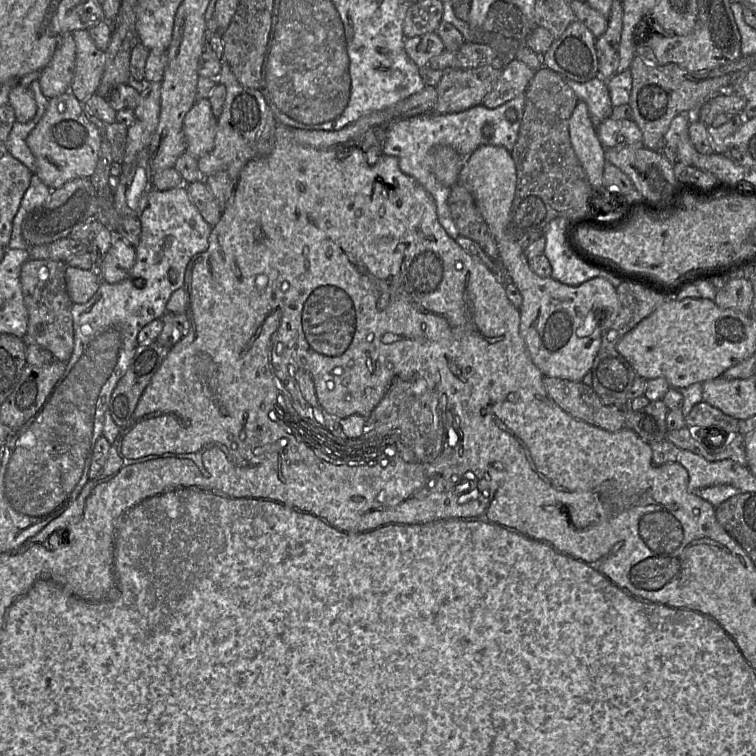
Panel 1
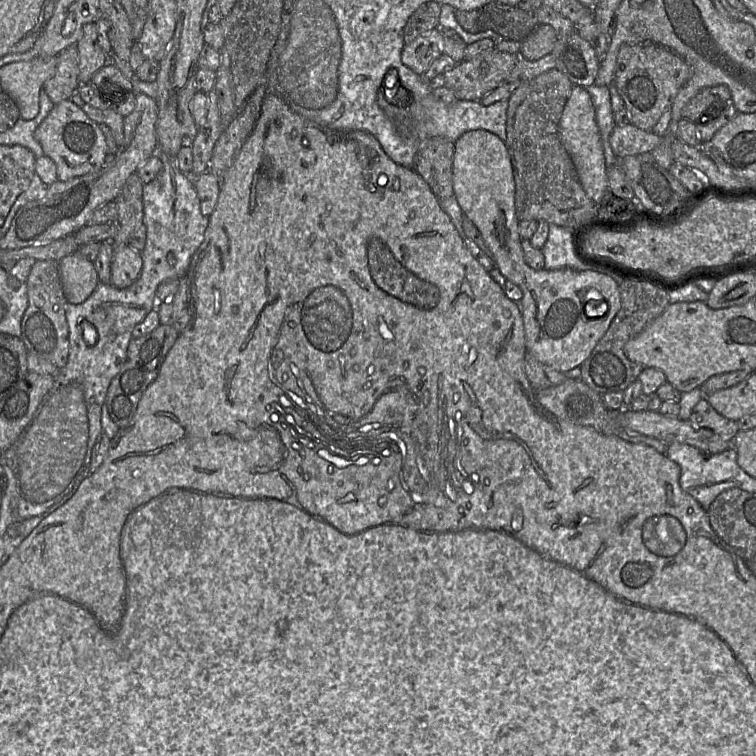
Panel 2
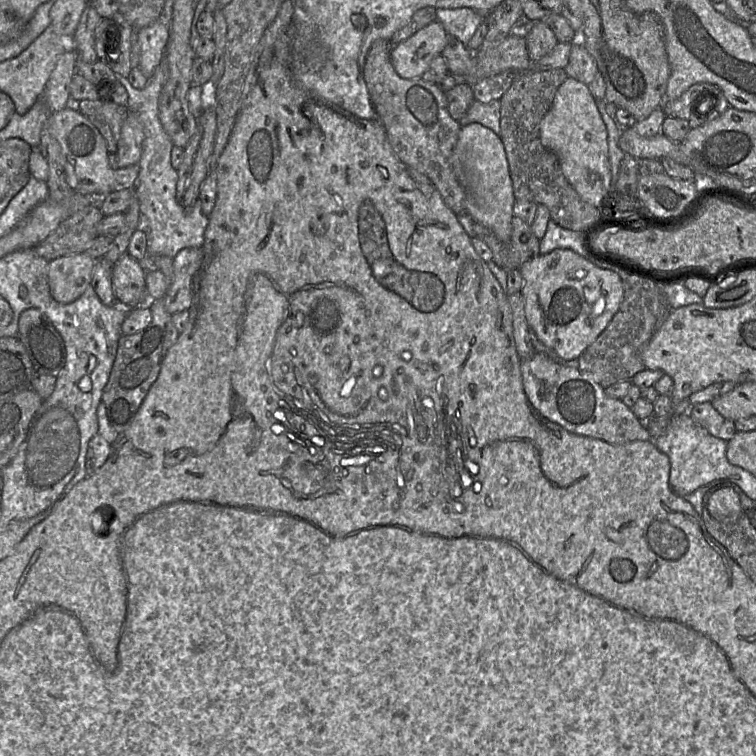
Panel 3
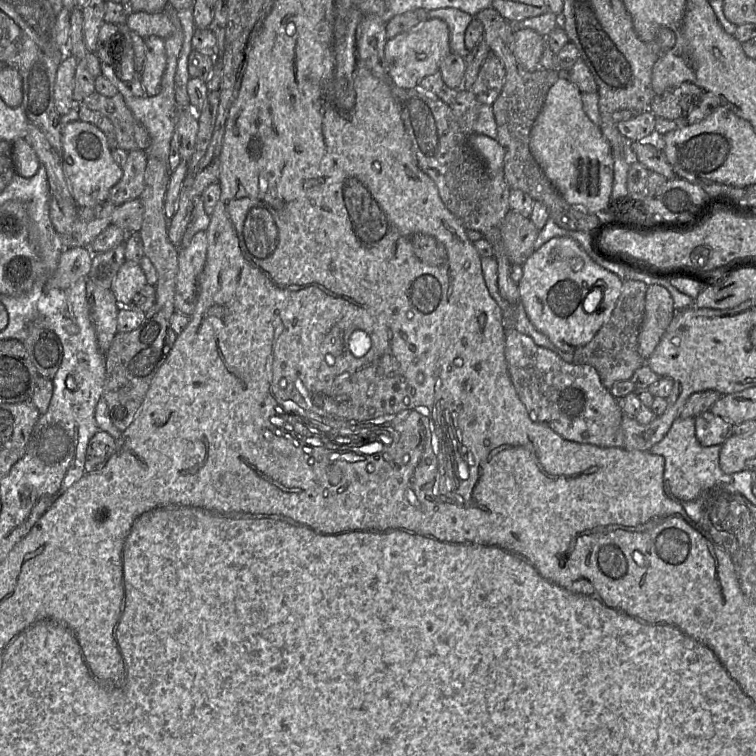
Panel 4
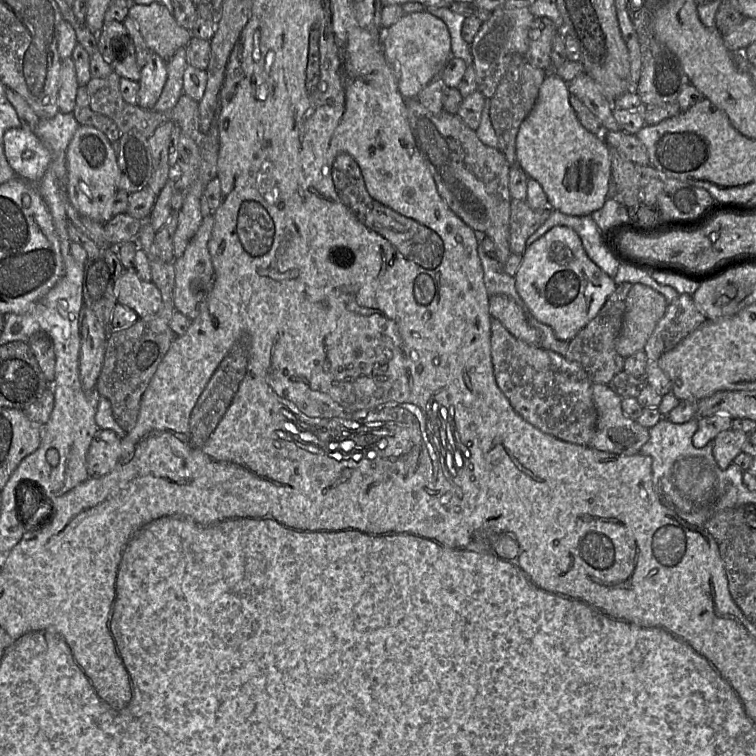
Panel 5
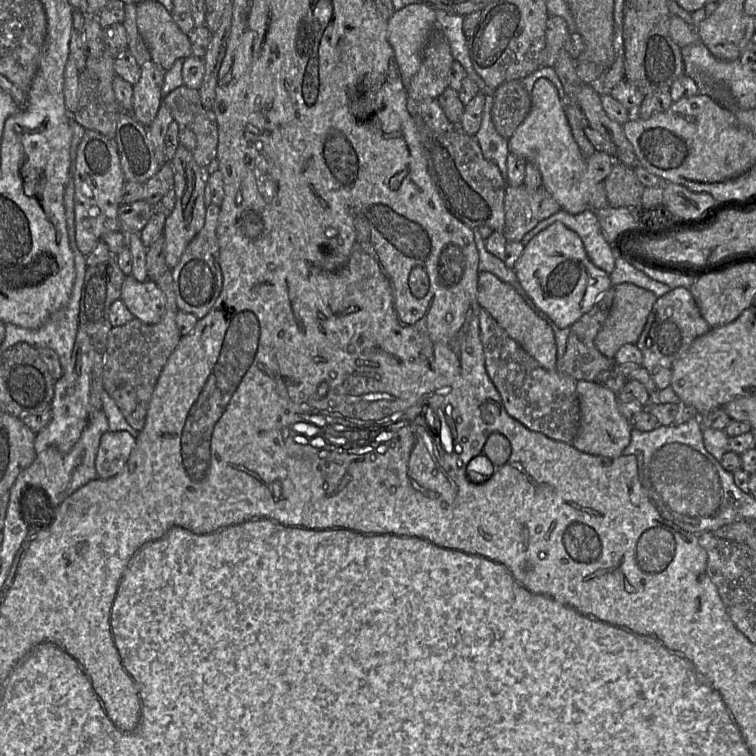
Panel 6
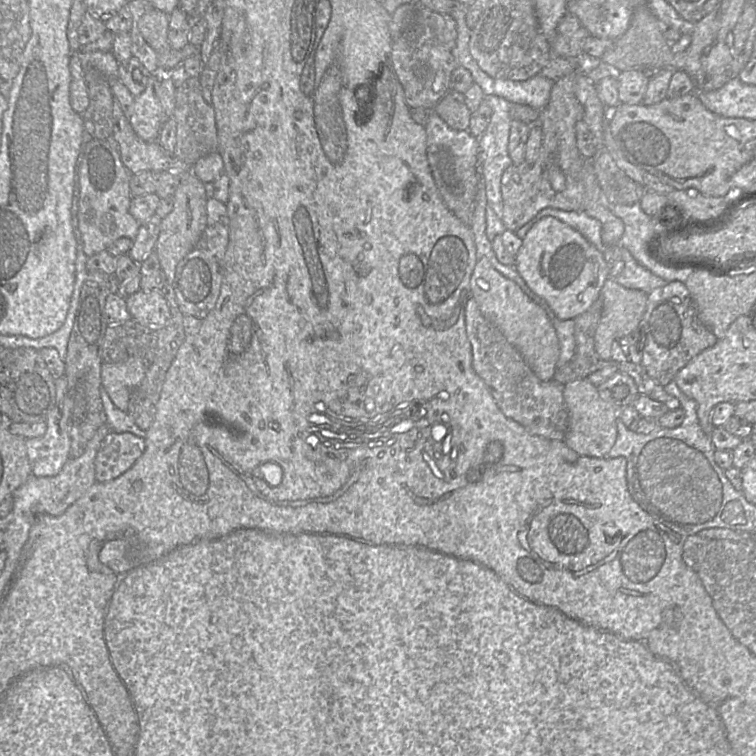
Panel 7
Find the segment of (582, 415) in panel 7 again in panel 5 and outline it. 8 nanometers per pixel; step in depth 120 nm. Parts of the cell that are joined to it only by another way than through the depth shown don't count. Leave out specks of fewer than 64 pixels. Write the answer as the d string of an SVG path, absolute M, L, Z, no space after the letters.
M593 384L592 396L597 412L597 424L589 446L620 455L639 453L649 440L649 429L623 413L622 397L608 384Z

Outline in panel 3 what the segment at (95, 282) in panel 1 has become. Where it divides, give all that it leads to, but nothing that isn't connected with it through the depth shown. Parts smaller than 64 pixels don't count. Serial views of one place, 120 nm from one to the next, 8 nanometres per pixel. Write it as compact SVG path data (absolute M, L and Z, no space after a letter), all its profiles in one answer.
M86 252L56 258L48 264L48 283L53 299L69 304L91 286L96 264Z

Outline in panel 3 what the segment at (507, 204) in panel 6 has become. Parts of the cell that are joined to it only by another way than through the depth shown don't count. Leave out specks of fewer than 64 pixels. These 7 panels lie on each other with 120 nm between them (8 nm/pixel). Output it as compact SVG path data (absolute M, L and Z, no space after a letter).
M516 216L512 219L512 235L509 242L502 242L490 229L480 223L474 222L473 226L475 237L485 242L492 251L491 261L505 270L519 269L522 264L540 255L540 239L533 233L531 225Z

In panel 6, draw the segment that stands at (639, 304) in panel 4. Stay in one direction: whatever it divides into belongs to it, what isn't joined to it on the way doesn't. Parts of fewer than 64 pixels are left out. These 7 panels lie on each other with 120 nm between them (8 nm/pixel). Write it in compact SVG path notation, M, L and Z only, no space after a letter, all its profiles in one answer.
M611 287L595 303L595 305L582 315L570 328L564 355L557 359L555 370L564 376L571 377L577 381L595 382L597 376L610 369L613 360L601 354L594 344L594 339L605 322L614 298L614 289Z

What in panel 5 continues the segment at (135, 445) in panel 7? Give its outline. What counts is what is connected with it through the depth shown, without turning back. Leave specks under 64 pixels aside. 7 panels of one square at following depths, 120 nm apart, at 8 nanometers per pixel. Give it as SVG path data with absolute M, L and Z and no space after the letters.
M99 429L86 455L89 477L104 476L116 466L121 455L121 439L110 429Z

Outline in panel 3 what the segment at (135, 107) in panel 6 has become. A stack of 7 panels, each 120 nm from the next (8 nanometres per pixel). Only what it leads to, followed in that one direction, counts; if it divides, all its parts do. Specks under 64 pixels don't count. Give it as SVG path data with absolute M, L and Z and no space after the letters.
M162 19L137 30L141 46L140 66L142 73L150 79L159 67L169 40L171 26Z

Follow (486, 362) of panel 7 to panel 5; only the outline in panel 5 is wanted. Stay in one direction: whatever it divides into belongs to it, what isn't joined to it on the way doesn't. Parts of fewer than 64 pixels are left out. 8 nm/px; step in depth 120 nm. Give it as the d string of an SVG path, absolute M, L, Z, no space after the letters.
M495 318L491 319L491 358L497 386L517 414L543 433L589 446L597 424L592 396L594 383L579 363L515 338Z

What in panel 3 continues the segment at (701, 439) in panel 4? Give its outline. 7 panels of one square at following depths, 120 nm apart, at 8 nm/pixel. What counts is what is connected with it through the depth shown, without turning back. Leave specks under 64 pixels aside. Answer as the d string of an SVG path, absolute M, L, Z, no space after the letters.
M712 402L693 405L691 417L695 423L716 438L729 441L736 433L734 421L719 414L712 406Z

